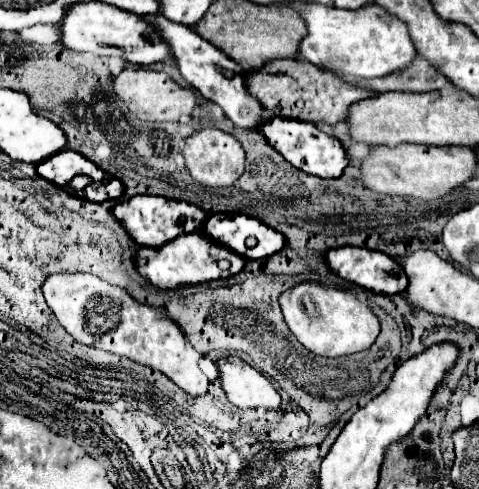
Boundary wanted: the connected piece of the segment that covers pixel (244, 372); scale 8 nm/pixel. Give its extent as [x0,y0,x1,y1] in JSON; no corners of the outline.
[216,357,280,409]

